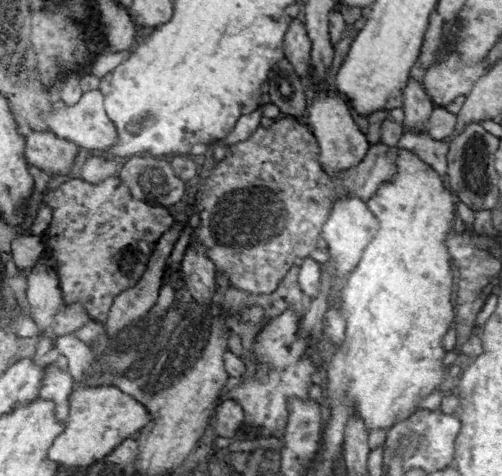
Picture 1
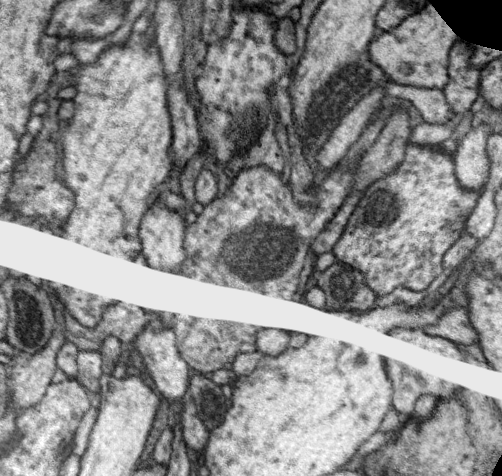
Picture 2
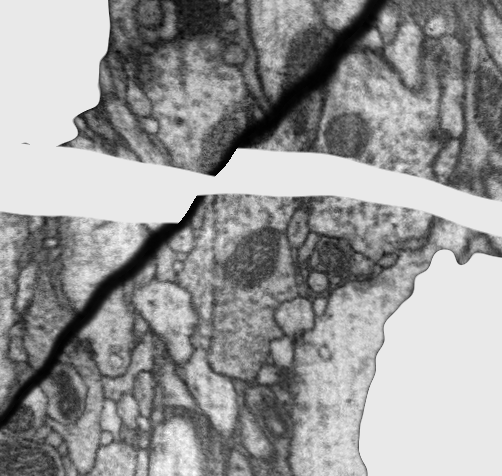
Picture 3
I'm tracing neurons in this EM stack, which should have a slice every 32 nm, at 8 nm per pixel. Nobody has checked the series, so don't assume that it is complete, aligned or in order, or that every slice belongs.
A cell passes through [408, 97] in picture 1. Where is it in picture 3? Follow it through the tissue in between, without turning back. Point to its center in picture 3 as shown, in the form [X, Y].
[128, 407]

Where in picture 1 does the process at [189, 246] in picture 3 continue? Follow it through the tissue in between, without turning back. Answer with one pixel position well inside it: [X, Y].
[308, 276]

